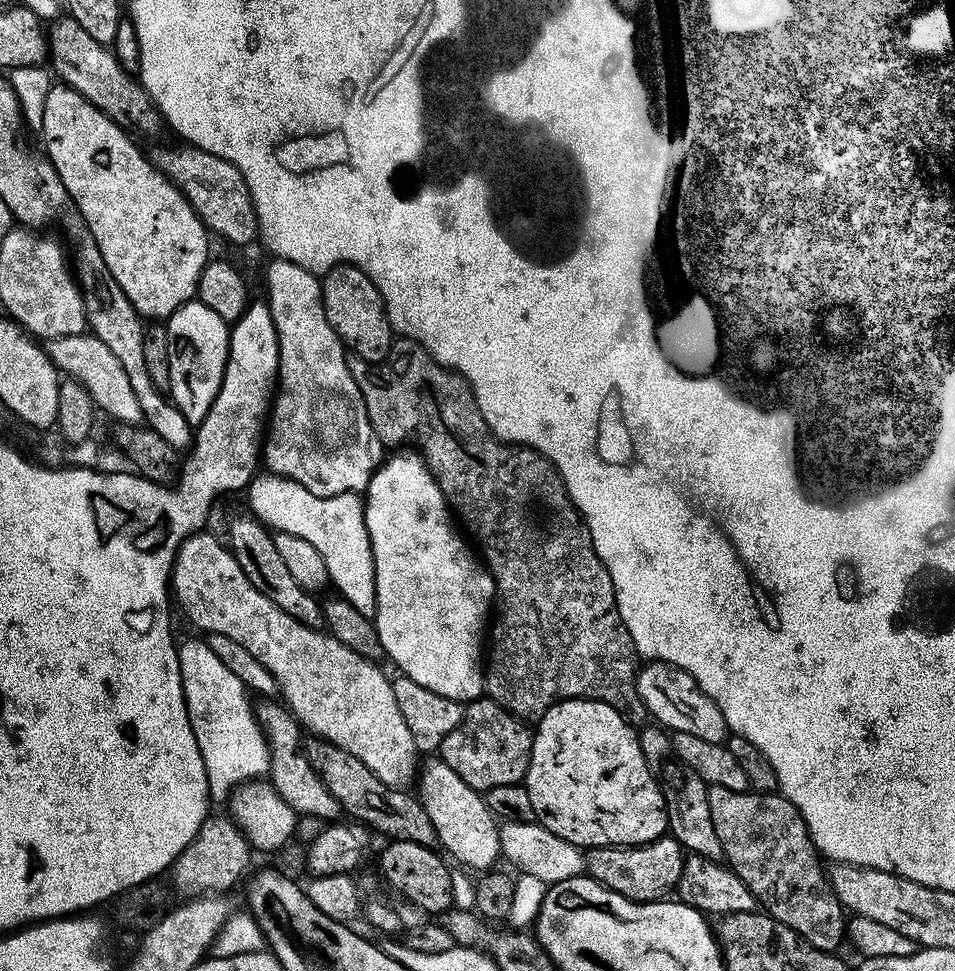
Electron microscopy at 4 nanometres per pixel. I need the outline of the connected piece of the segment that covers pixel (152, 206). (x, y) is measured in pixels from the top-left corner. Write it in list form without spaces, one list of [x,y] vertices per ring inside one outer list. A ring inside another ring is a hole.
[[[53,86],[46,94],[46,114],[39,131],[48,143],[48,161],[62,178],[62,186],[66,186],[76,209],[87,222],[90,234],[94,234],[94,242],[98,242],[98,250],[102,250],[110,274],[114,274],[114,282],[122,286],[137,314],[160,322],[193,299],[202,270],[210,259],[210,233],[188,199],[162,175],[146,152],[144,156],[143,150],[131,140],[133,137],[82,98],[82,94],[67,86]]]

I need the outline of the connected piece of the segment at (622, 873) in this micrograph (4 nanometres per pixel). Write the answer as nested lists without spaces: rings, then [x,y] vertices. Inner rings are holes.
[[[665,834],[649,844],[587,849],[584,852],[584,867],[587,875],[614,894],[622,894],[622,898],[633,900],[636,904],[652,904],[656,900],[669,899],[679,889],[685,855],[686,849],[671,834]]]

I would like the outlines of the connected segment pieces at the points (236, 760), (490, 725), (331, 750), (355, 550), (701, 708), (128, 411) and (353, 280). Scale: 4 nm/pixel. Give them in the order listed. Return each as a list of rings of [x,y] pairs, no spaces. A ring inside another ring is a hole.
[[[206,646],[201,647],[200,664],[200,692],[187,693],[188,714],[192,718],[192,733],[206,766],[208,795],[213,801],[224,802],[240,784],[263,777],[269,771],[268,741],[264,729],[256,720],[254,704],[248,701],[250,693],[243,682],[232,671],[226,670],[218,654],[214,654],[214,650]]]
[[[481,698],[473,700],[464,709],[464,717],[450,734],[442,742],[438,756],[462,778],[466,785],[475,788],[481,794],[487,794],[491,788],[498,786],[510,786],[521,783],[524,775],[528,773],[530,766],[530,754],[532,753],[532,738],[534,735],[531,727],[527,728],[525,721],[512,712],[507,712],[498,702]]]
[[[319,738],[309,739],[306,744],[306,755],[310,766],[322,778],[326,790],[334,794],[334,798],[340,803],[341,813],[353,816],[353,821],[361,825],[369,824],[376,832],[388,836],[392,840],[413,839],[412,820],[423,821],[425,814],[419,799],[411,791],[402,788],[391,788],[386,786],[370,771],[354,754],[346,754],[338,746],[331,744],[329,740]],[[411,794],[412,796],[411,796]],[[358,820],[361,820],[358,821]],[[364,823],[364,824],[363,824]]]
[[[260,474],[246,488],[251,515],[276,532],[297,535],[322,556],[328,579],[354,610],[372,618],[376,614],[376,567],[364,521],[364,500],[357,493],[315,496],[298,482],[275,474]]]
[[[661,660],[645,663],[636,674],[636,689],[641,705],[653,716],[657,725],[672,732],[694,734],[706,742],[722,744],[728,740],[730,729],[722,710],[700,688],[700,683],[686,670],[664,664]]]
[[[91,334],[67,336],[45,340],[42,344],[44,352],[50,358],[57,372],[76,380],[88,392],[93,404],[101,413],[113,416],[120,424],[140,426],[145,423],[142,406],[138,406],[138,397],[126,379],[126,370],[122,370],[122,362],[109,350],[103,342]]]
[[[338,264],[323,273],[320,293],[326,322],[330,322],[345,349],[373,366],[384,363],[392,352],[394,333],[392,323],[388,321],[388,307],[371,278],[358,266]]]

